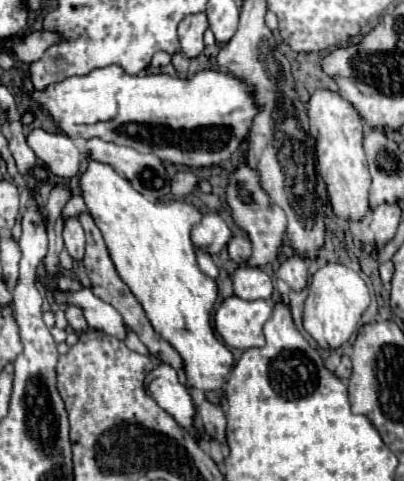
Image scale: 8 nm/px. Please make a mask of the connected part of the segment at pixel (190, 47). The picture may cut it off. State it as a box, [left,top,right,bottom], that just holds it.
[178,12,208,58]

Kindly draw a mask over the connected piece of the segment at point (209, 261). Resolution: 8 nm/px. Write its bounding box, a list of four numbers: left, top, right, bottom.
[194,246,218,278]

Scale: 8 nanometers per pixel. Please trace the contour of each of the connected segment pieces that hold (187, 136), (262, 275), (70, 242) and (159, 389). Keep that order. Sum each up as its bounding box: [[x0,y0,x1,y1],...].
[[32,66,260,168],[234,266,272,300],[64,218,84,260],[148,364,196,428]]

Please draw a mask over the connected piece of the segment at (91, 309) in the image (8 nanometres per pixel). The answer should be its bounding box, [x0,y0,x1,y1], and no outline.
[54,288,126,340]

